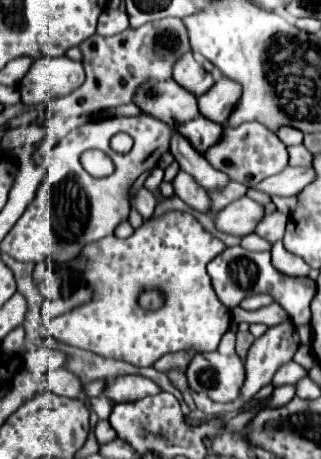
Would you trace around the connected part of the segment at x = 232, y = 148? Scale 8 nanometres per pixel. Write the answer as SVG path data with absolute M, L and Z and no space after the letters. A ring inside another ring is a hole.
M244 122L238 128L224 128L222 140L216 146L212 146L204 154L204 158L216 170L222 170L224 174L228 174L230 180L236 180L248 188L256 186L258 182L262 182L268 176L282 172L288 166L286 146L280 142L280 138L274 132L270 132L268 128L264 128L258 122Z

